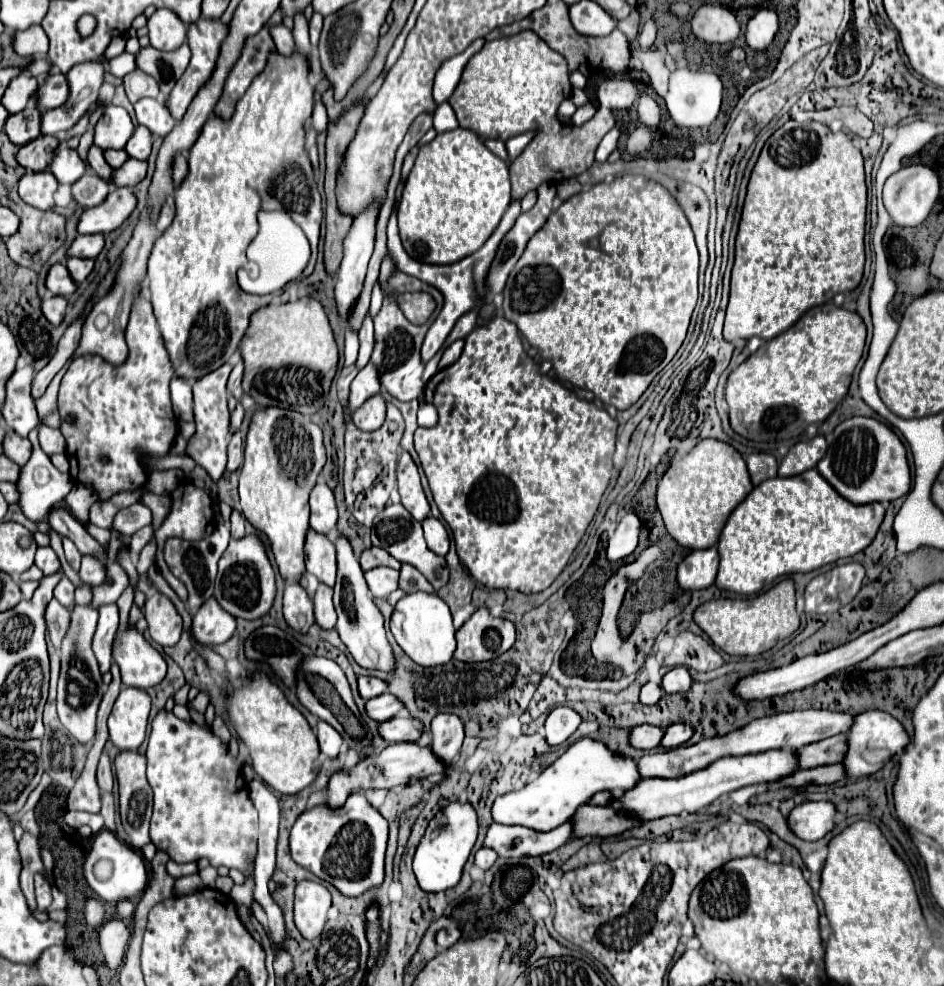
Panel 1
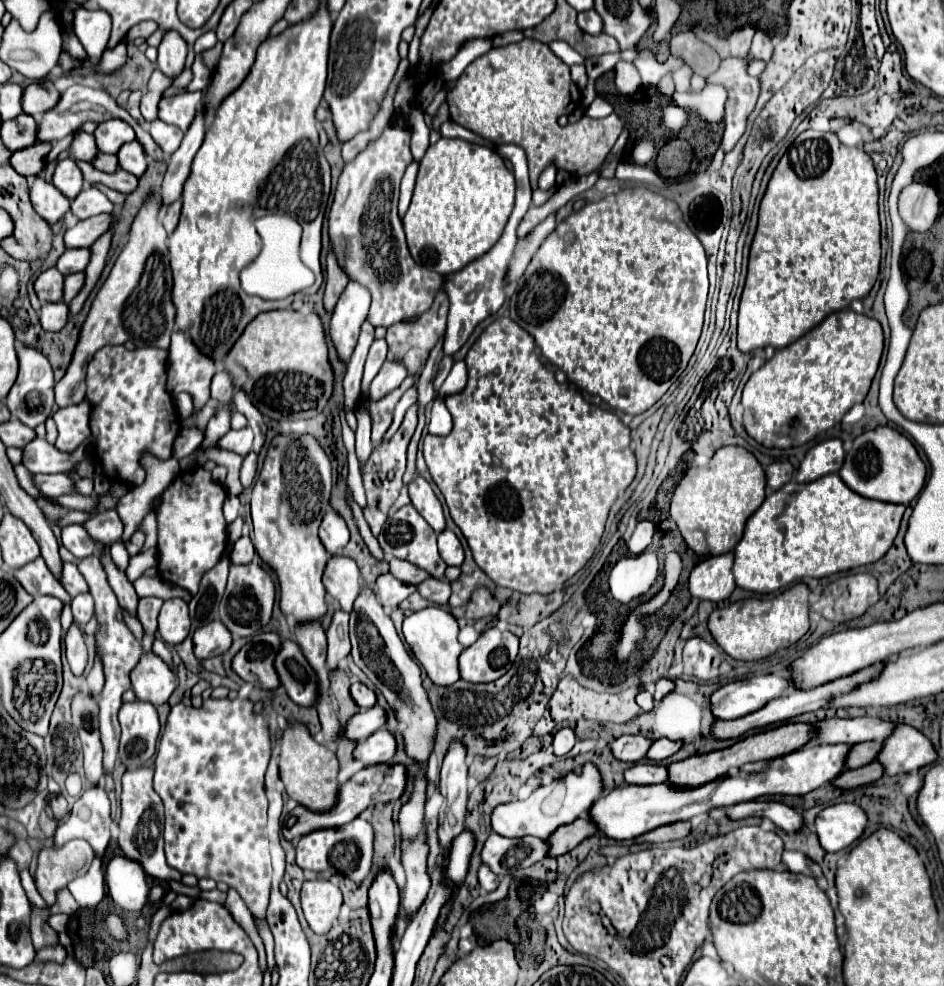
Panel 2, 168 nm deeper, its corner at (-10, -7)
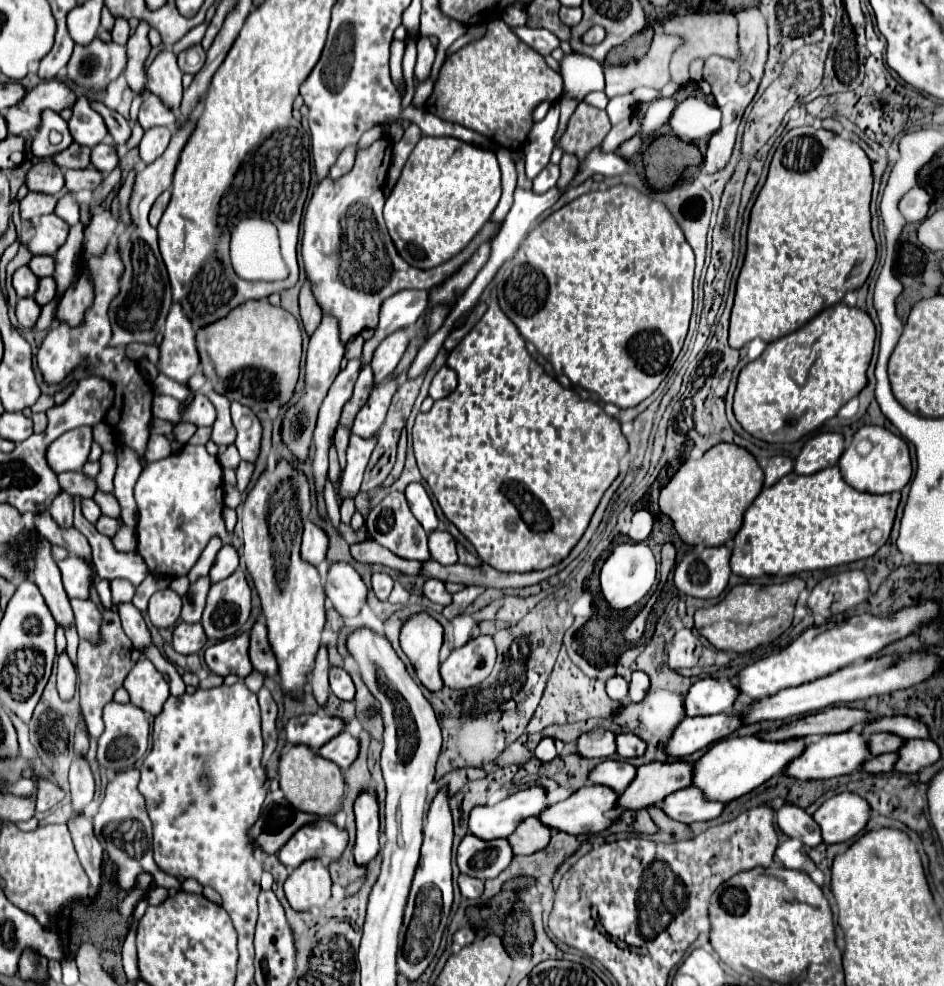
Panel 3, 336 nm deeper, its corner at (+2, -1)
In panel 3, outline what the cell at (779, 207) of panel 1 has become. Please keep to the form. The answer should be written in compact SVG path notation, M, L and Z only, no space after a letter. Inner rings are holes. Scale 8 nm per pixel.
M800 126L800 128L792 128L790 132L786 132L786 136L782 138L780 146L774 152L774 158L772 158L770 170L768 170L768 178L766 178L766 182L764 182L764 186L762 186L762 190L760 190L760 194L752 206L752 212L750 212L746 258L744 258L744 266L742 266L738 282L736 282L736 298L734 298L734 308L732 308L732 316L730 316L730 346L732 348L742 348L746 342L750 342L754 338L762 338L764 342L778 340L778 338L802 328L808 320L812 320L824 308L838 304L846 292L858 290L866 282L877 257L876 242L874 242L872 230L870 230L870 194L872 194L870 160L858 144L844 140L842 136L828 132L824 128L816 130L812 126Z

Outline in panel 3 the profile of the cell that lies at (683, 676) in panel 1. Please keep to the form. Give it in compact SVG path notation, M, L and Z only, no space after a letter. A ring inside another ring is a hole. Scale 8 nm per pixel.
M632 672L632 680L630 680L630 700L632 702L642 702L642 698L646 696L650 688L650 678L644 672Z

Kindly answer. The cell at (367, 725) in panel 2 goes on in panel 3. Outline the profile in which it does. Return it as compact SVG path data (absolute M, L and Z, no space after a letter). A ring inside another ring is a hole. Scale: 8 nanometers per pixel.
M302 714L290 718L286 724L286 736L290 744L306 744L312 750L318 750L326 742L330 742L336 734L346 728L346 722L338 716L322 716L322 714Z

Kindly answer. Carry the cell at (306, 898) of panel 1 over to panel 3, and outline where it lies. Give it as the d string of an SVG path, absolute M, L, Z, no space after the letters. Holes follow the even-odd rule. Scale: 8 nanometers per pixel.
M306 860L284 882L284 892L296 912L322 908L330 898L330 874L320 860Z

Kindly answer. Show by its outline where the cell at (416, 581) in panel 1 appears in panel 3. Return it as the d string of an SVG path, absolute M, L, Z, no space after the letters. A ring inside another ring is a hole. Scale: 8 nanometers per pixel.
M426 580L424 586L422 586L422 594L428 600L432 600L436 604L442 604L442 606L448 606L450 600L452 600L450 594L446 592L446 588L444 588L444 582L440 582L440 580Z

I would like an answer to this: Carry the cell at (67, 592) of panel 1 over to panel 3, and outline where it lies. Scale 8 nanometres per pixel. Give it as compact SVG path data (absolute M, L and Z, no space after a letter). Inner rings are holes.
M72 598L70 604L72 604L72 610L74 610L78 636L86 638L90 642L98 642L100 640L100 634L98 634L100 612L98 612L96 604L90 602L90 600L80 600L80 598Z

